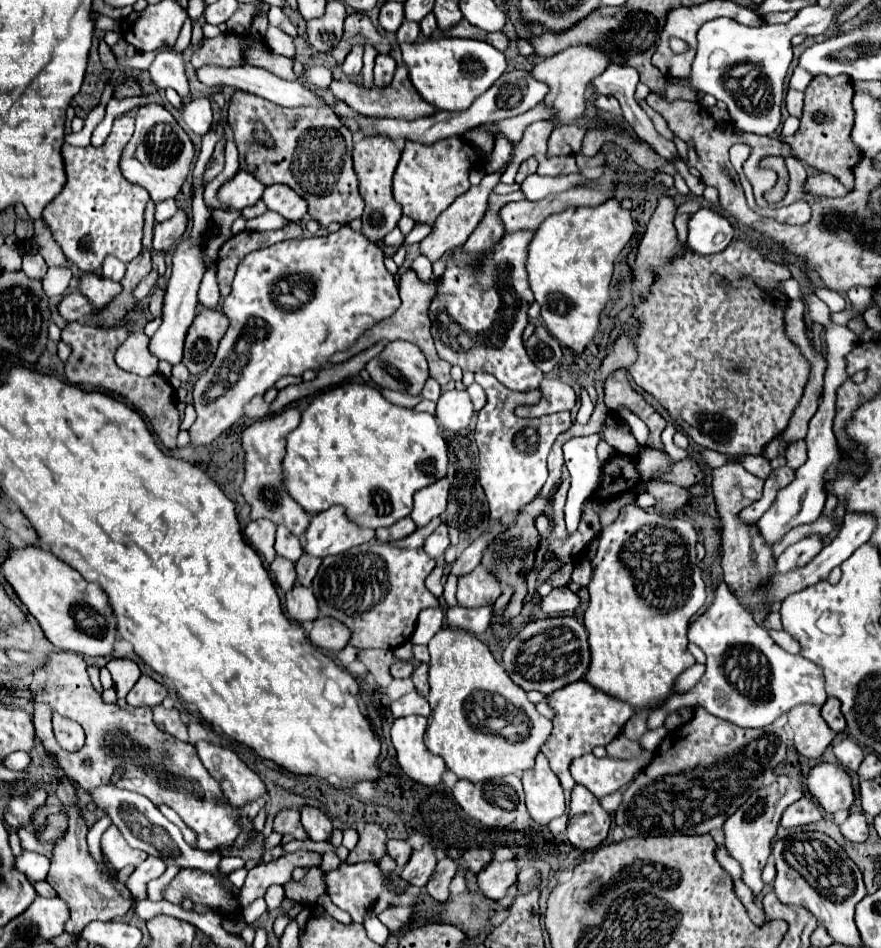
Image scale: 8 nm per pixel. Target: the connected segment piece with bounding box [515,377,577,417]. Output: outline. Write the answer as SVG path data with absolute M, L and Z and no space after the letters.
M545 379L541 383L541 393L543 399L539 401L539 405L533 407L519 407L515 413L519 417L541 417L545 413L557 413L557 411L571 411L575 407L575 391L559 381L559 379Z

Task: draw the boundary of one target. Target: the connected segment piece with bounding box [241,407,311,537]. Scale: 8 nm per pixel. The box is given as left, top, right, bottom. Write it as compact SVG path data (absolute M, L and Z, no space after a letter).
M287 407L281 413L267 415L255 421L243 431L243 449L247 453L247 459L245 459L245 481L241 485L241 493L245 501L251 505L251 519L269 519L275 525L285 525L297 537L303 535L311 515L299 509L299 505L291 501L291 497L285 493L281 485L281 479L283 479L281 459L285 455L285 437L291 431L295 431L299 423L301 423L299 407Z

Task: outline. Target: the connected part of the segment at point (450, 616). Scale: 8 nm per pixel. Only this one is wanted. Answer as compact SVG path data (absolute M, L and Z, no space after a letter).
M453 607L447 611L445 621L447 627L453 629L463 629L467 633L473 635L481 635L487 631L489 627L489 619L491 619L491 607L477 607L477 609L465 609L465 607Z

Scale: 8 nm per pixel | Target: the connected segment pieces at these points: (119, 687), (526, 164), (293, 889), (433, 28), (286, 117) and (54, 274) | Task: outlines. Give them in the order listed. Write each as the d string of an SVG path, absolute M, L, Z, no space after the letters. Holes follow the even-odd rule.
M111 659L107 663L107 669L113 677L115 683L115 691L119 699L125 699L127 693L131 691L131 687L137 683L137 679L141 677L141 669L135 661L131 659Z
M529 157L527 161L523 161L521 165L519 165L519 171L517 171L517 177L515 177L515 181L517 183L523 183L523 179L525 177L529 177L531 173L535 173L535 169L537 169L537 159L535 157Z
M318 867L307 870L306 876L301 881L292 879L283 888L285 895L300 903L315 903L318 897L326 892L323 872Z
M433 13L425 15L425 17L423 17L423 21L421 21L419 25L421 25L421 33L423 33L425 37L429 37L429 35L435 35L435 33L437 33L437 21L435 21L435 15L433 15Z
M235 91L229 103L229 125L235 133L239 149L239 163L251 169L265 185L285 183L309 203L309 215L321 227L337 221L341 225L361 217L363 199L357 191L357 177L353 171L353 141L351 131L329 109L279 107L263 97ZM263 123L273 137L273 145L263 145L255 139L253 127Z
M48 267L42 281L44 293L48 298L63 293L72 279L72 272L67 267Z

